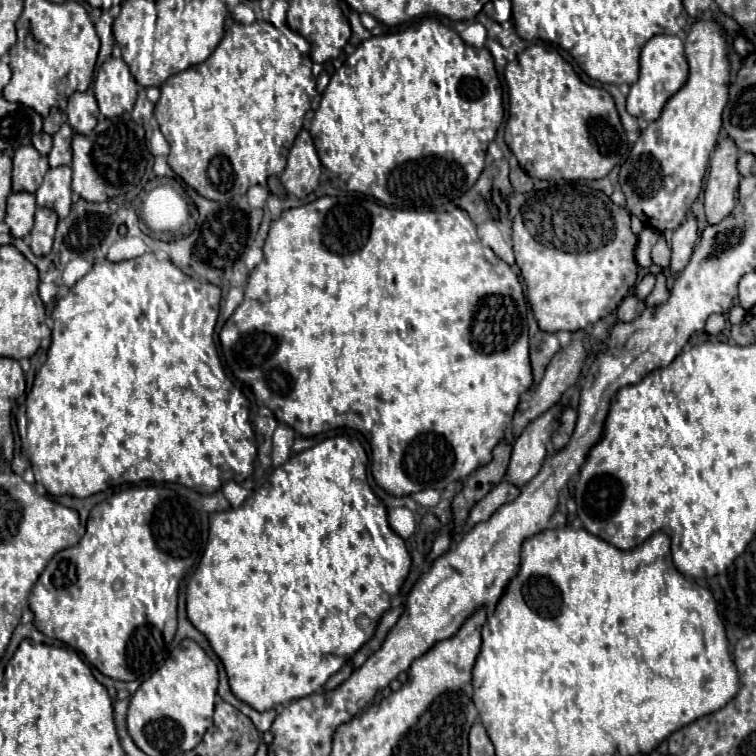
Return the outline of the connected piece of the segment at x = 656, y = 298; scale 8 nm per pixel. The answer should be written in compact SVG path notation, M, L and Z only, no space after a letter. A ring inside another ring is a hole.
M662 272L656 274L656 286L652 290L652 294L646 298L648 306L656 306L656 302L664 302L664 298L668 298L668 288L666 288L666 278Z

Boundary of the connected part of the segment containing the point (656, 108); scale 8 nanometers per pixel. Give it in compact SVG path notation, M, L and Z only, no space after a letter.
M658 34L648 40L640 54L640 78L630 86L628 94L628 112L632 116L642 116L646 122L654 122L664 104L686 84L688 80L688 62L684 56L684 44L678 36Z

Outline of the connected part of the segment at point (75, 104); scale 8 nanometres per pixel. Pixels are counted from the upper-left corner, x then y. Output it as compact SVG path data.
M76 92L68 98L68 122L78 134L90 134L98 120L98 104L92 92Z

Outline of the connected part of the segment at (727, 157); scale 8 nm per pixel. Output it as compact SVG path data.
M722 136L712 152L710 172L704 188L708 224L716 224L726 218L738 202L738 148L730 136Z

